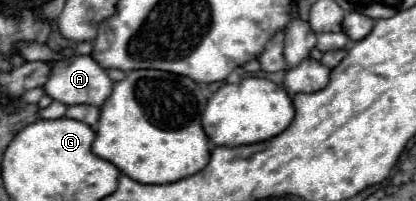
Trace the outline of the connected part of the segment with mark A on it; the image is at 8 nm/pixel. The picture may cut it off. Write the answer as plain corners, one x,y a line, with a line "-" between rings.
75,56
55,62
45,84
47,96
63,102
65,106
101,106
109,98
111,90
113,82
93,56

